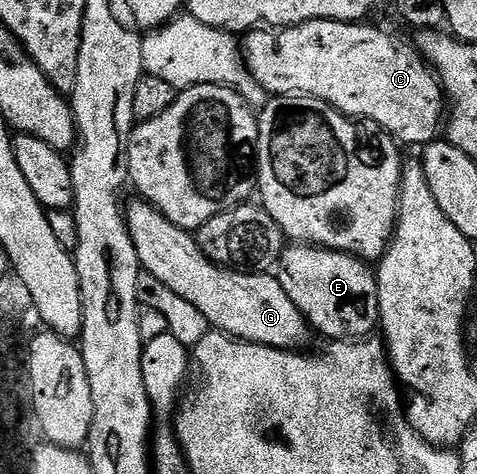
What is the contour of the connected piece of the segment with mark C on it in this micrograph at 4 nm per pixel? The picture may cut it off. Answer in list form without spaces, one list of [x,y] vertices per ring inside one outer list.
[[[316,18],[298,26],[254,28],[244,35],[245,42],[243,38],[245,67],[263,87],[266,95],[308,94],[354,120],[374,122],[402,147],[424,148],[430,142],[438,141],[440,134],[437,133],[440,130],[442,133],[447,118],[447,97],[440,78],[410,43],[408,46],[401,42],[397,46],[391,35],[365,25],[361,22],[332,22],[326,18]]]

